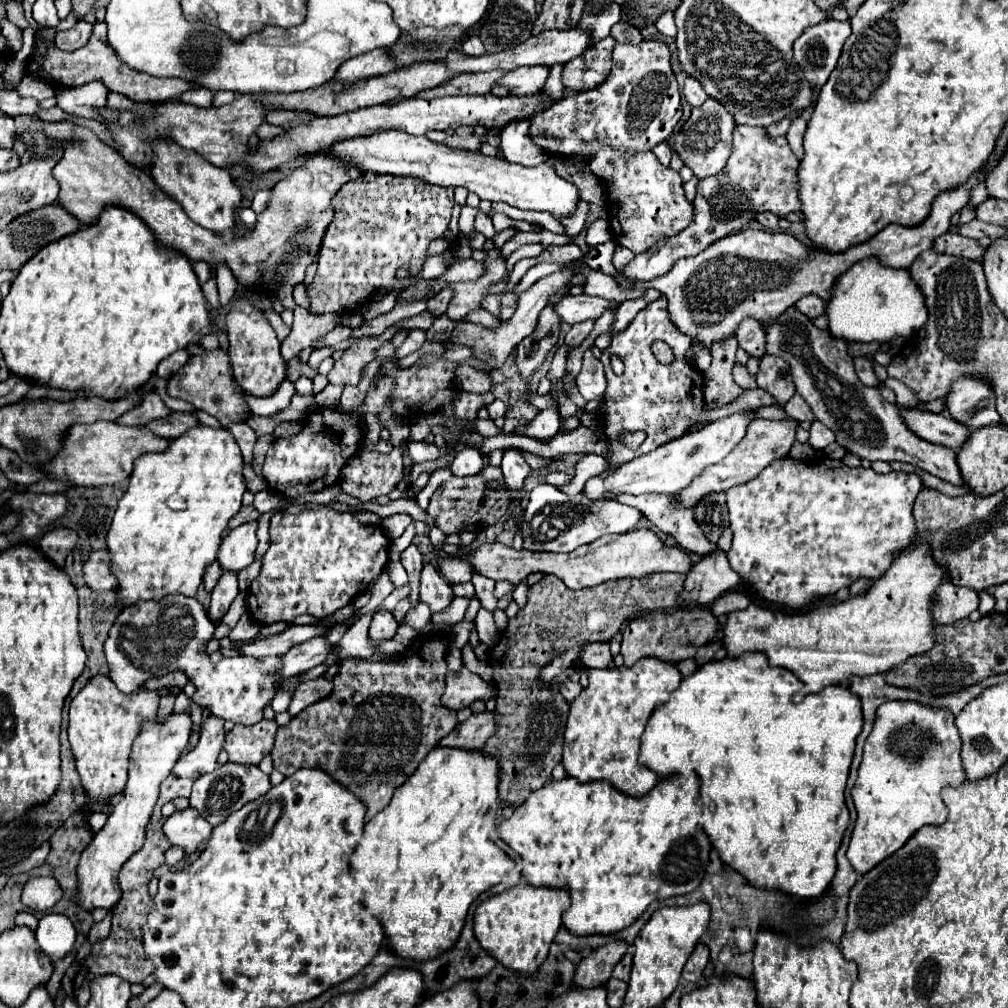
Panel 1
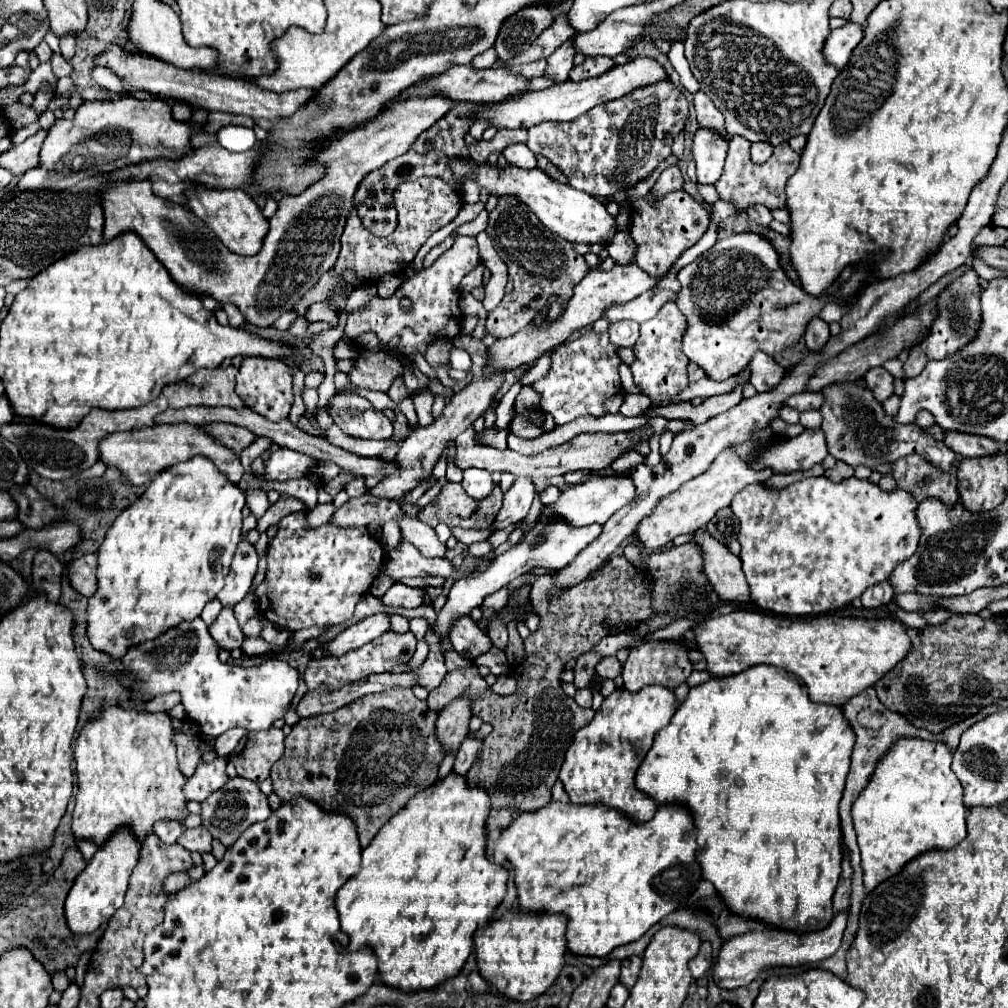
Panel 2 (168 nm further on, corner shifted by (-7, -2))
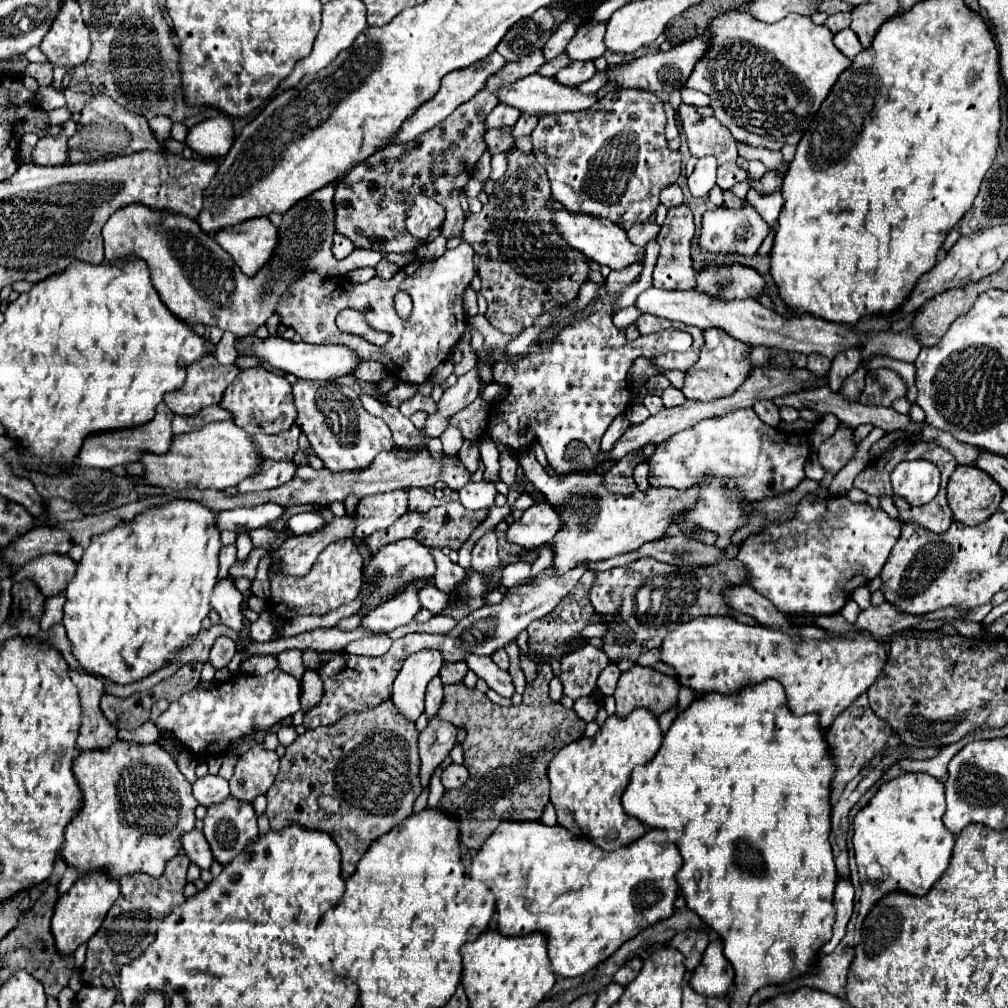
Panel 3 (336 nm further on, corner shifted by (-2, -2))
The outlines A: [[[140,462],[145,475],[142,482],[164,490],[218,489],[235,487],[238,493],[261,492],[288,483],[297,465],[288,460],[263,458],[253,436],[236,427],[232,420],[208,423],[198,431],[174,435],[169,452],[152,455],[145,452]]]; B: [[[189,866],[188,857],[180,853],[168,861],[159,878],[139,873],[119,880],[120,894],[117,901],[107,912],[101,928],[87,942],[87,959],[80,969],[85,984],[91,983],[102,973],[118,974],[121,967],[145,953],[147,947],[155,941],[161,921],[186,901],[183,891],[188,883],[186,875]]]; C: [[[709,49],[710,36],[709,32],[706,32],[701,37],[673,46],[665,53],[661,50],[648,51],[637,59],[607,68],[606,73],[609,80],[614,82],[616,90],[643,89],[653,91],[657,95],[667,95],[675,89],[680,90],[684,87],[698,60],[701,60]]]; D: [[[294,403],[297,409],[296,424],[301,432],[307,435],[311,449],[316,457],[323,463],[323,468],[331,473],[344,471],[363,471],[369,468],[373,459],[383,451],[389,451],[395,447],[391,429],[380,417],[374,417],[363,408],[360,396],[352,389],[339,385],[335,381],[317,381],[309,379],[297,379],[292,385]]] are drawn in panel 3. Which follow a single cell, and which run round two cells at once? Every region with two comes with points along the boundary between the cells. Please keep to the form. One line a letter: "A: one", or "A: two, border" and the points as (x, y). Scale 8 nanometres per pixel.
A: two, border (264, 458), (252, 475), (242, 479), (236, 485)
B: one
C: one
D: one

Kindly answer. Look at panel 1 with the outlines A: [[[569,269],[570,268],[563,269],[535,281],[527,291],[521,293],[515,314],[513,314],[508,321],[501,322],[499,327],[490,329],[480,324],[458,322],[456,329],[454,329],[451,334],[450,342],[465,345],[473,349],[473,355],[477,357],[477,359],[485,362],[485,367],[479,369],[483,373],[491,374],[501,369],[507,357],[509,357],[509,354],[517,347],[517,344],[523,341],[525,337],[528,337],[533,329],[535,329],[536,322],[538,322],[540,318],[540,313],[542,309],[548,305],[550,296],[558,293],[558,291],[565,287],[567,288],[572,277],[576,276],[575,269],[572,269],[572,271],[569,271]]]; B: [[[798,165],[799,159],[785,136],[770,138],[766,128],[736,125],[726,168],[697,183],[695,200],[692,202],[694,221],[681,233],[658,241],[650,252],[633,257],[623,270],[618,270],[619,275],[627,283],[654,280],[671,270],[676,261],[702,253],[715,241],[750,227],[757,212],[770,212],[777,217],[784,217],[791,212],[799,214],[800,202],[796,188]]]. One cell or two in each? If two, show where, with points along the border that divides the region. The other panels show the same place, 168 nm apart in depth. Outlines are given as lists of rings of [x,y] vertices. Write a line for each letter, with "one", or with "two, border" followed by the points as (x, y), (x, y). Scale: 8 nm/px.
A: one
B: one

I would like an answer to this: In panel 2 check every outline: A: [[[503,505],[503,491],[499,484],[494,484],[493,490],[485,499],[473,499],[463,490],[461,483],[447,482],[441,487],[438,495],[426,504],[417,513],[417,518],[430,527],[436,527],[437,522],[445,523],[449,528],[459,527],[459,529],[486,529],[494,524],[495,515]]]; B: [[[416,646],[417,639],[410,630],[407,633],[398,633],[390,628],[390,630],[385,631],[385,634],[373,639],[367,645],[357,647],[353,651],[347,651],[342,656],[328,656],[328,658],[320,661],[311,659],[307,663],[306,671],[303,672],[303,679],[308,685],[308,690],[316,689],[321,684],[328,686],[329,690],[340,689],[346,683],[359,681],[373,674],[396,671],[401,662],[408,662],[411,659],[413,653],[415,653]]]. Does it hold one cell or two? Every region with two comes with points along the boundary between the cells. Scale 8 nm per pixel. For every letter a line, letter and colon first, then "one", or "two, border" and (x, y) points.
A: one
B: one

